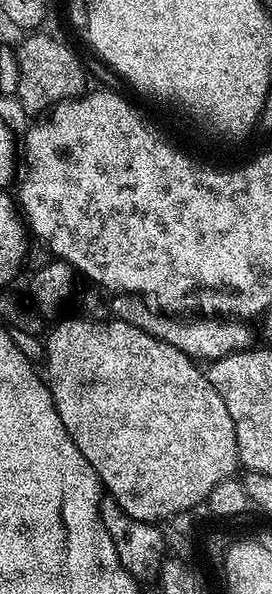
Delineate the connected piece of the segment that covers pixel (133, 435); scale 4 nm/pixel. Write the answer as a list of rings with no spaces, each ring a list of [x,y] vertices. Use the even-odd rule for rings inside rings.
[[[80,315],[73,316],[69,321],[57,320],[53,324],[57,325],[53,329],[51,326],[47,330],[48,342],[44,345],[42,373],[48,382],[48,390],[54,399],[54,407],[62,419],[62,427],[66,427],[70,439],[74,439],[78,451],[82,451],[82,455],[86,455],[86,463],[90,463],[90,467],[94,467],[94,471],[100,476],[101,486],[109,496],[114,498],[124,513],[142,522],[162,523],[164,519],[170,517],[174,519],[182,513],[191,512],[198,504],[201,506],[207,500],[212,489],[220,485],[221,482],[229,480],[239,466],[237,435],[234,433],[233,419],[230,416],[230,411],[226,408],[226,403],[223,402],[214,385],[210,383],[205,370],[193,358],[178,351],[178,347],[150,335],[145,329],[139,329],[131,321],[109,319],[94,322],[85,320]]]

